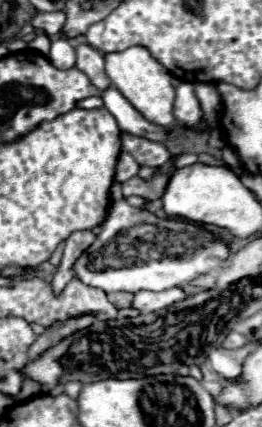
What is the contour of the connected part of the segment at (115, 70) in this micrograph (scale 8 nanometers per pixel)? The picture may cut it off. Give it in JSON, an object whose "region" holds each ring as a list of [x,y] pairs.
{"region":[[[132,46],[124,52],[108,52],[104,54],[106,74],[112,84],[124,94],[124,98],[150,122],[162,124],[166,130],[176,128],[176,120],[172,116],[174,106],[174,86],[170,84],[172,74],[148,52],[144,46]]]}

